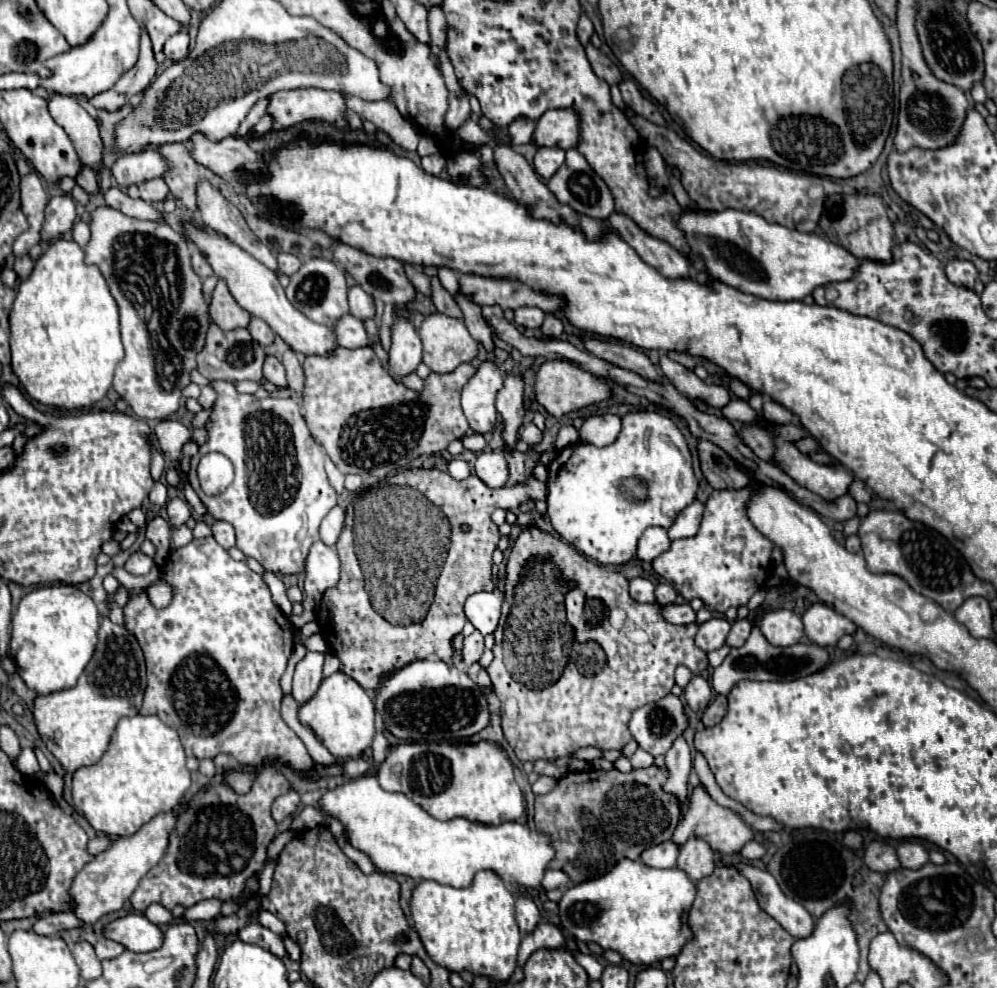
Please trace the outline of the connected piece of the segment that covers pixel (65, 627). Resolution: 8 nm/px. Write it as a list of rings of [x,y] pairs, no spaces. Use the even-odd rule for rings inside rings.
[[[69,584],[43,586],[25,594],[13,616],[11,658],[27,688],[37,694],[51,694],[77,684],[89,664],[99,630],[99,612],[95,602],[79,588]]]

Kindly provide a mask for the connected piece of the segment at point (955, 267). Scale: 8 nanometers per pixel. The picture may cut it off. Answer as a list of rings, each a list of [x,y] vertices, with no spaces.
[[[949,260],[945,266],[945,274],[951,284],[973,288],[977,280],[977,270],[969,260]]]

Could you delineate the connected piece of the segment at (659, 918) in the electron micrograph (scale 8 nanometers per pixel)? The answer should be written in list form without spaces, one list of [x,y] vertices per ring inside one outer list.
[[[621,860],[605,876],[571,886],[559,902],[559,916],[563,930],[571,934],[575,940],[595,942],[601,948],[611,948],[619,952],[625,960],[633,964],[651,966],[669,956],[677,956],[681,948],[693,938],[693,932],[687,922],[687,914],[695,900],[695,894],[697,894],[695,882],[679,868],[659,870],[643,864],[641,860]]]

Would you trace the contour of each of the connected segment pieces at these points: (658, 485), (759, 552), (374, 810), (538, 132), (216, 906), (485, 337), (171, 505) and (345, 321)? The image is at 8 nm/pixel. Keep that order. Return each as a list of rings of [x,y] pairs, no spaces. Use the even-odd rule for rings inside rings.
[[[637,410],[629,412],[621,418],[621,432],[613,444],[607,448],[595,448],[591,444],[573,444],[557,454],[557,458],[549,464],[549,482],[547,482],[547,514],[551,518],[553,528],[559,532],[563,540],[573,544],[581,554],[595,558],[603,566],[621,566],[635,558],[637,540],[643,530],[649,526],[669,528],[677,514],[687,508],[695,500],[697,480],[693,474],[693,456],[689,452],[687,440],[677,428],[677,424],[659,414]],[[621,478],[645,478],[649,482],[649,498],[645,502],[629,502],[619,492]]]
[[[753,480],[743,490],[713,490],[705,502],[705,516],[709,518],[703,518],[697,536],[673,540],[671,550],[653,560],[653,570],[671,582],[685,600],[699,598],[711,612],[723,614],[731,606],[745,606],[765,586],[775,544],[747,516],[747,504],[757,486],[759,482]]]
[[[373,774],[327,790],[319,798],[319,806],[343,824],[347,842],[365,852],[377,870],[411,876],[415,882],[435,880],[453,888],[467,888],[479,870],[493,870],[513,888],[539,888],[547,864],[555,856],[549,836],[531,830],[527,824],[487,826],[465,818],[439,822],[405,794],[383,790]]]
[[[573,108],[547,110],[535,128],[533,142],[537,146],[559,146],[563,150],[579,142],[579,114]]]
[[[218,899],[203,900],[201,904],[195,904],[195,906],[187,908],[181,920],[187,920],[187,922],[193,922],[193,920],[212,920],[219,915],[221,906],[222,901]]]
[[[455,292],[455,302],[463,312],[463,322],[467,326],[467,330],[471,332],[471,336],[475,340],[479,340],[487,350],[493,348],[493,334],[485,322],[485,318],[481,316],[481,306],[473,304],[473,300],[469,300],[463,292]]]
[[[173,498],[167,502],[167,514],[169,514],[169,522],[173,526],[181,526],[187,522],[187,518],[191,516],[191,510],[189,510],[189,504],[181,498]]]
[[[351,314],[341,316],[341,320],[337,320],[337,324],[331,328],[333,334],[337,336],[337,344],[343,348],[359,348],[359,346],[371,346],[369,336],[365,334],[363,322],[357,320]]]

